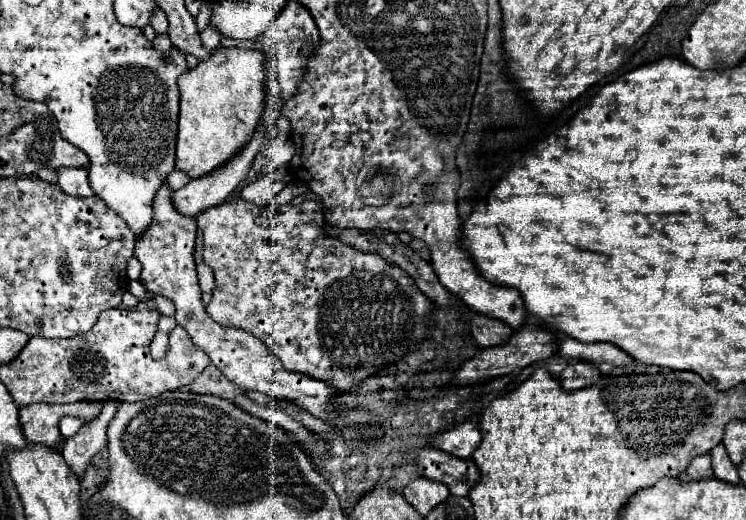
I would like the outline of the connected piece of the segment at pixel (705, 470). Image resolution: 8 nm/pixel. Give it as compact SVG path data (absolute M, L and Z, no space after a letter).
M699 455L695 457L695 461L691 461L691 465L687 467L687 471L681 475L681 481L699 481L705 477L713 477L713 467L711 467L711 455Z

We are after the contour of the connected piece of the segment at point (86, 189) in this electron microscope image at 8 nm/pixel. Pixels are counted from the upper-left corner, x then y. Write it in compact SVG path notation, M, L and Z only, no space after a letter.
M59 167L59 169L55 169L55 173L57 173L57 185L61 187L63 193L75 195L75 197L89 197L89 195L93 195L93 189L89 185L87 169Z

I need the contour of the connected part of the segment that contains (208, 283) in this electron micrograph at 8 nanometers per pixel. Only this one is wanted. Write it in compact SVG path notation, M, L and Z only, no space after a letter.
M201 263L201 265L197 265L197 275L199 275L201 291L211 293L213 291L213 271L205 263Z

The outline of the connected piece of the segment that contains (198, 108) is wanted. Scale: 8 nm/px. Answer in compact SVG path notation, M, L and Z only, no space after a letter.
M219 47L213 49L207 59L199 61L195 69L187 69L187 73L179 77L181 111L175 167L195 179L227 161L231 153L237 153L257 129L265 111L265 79L265 49Z

